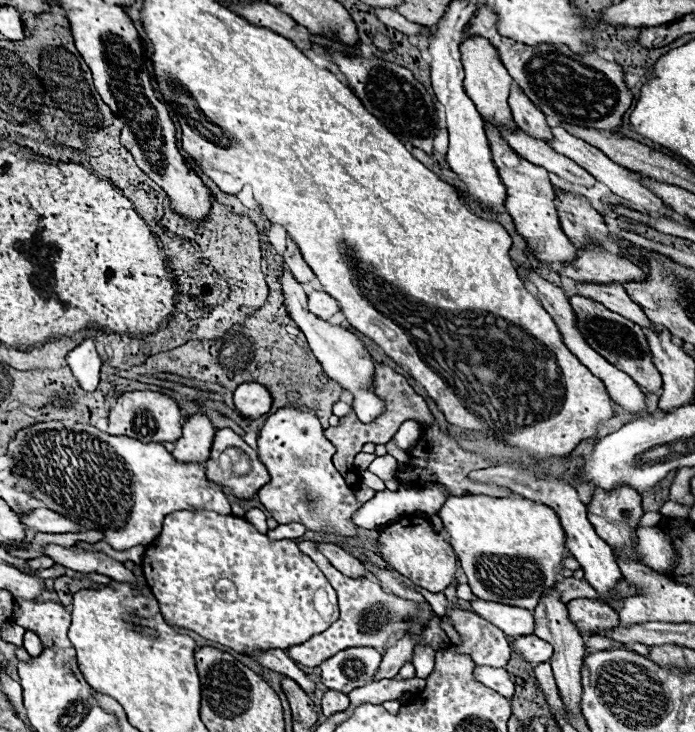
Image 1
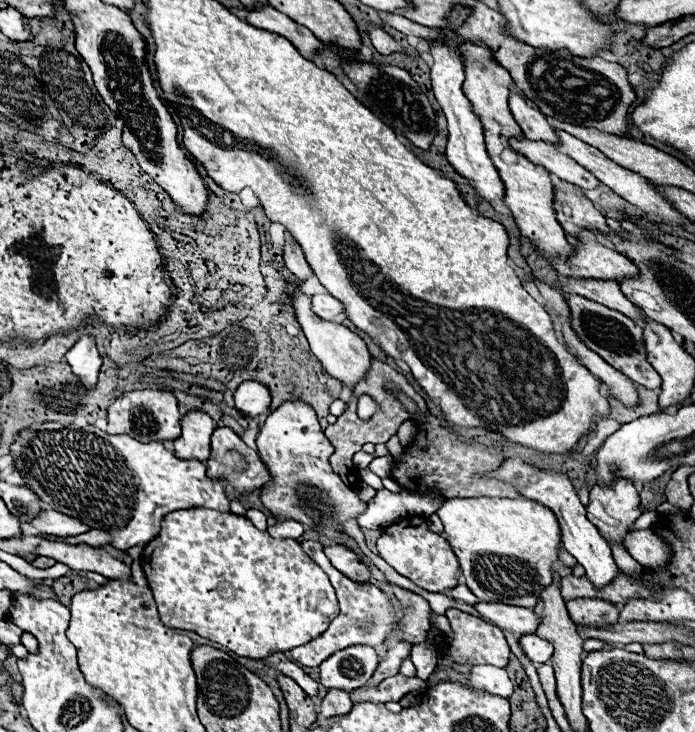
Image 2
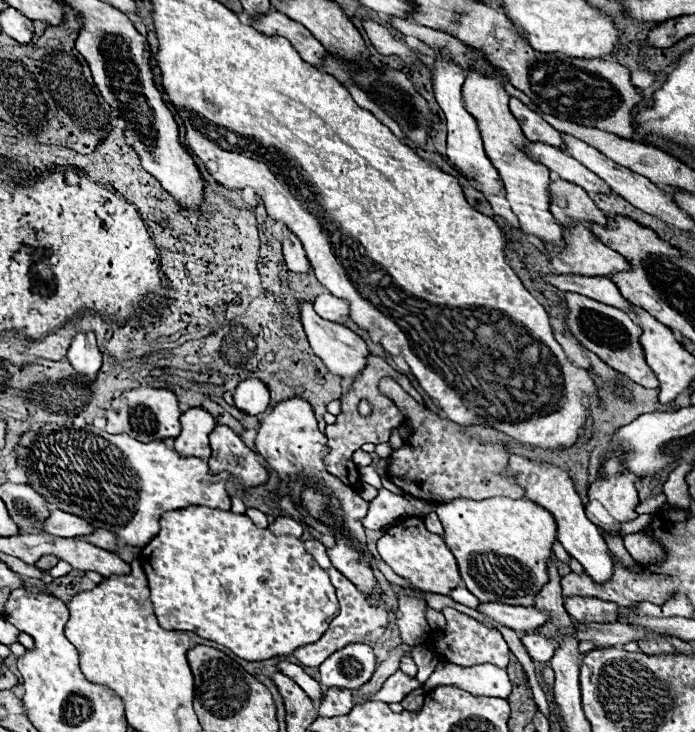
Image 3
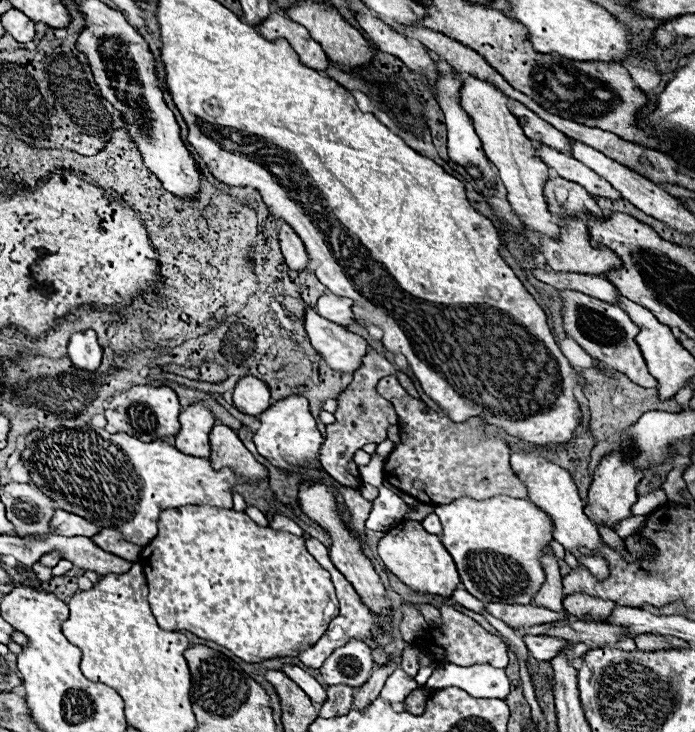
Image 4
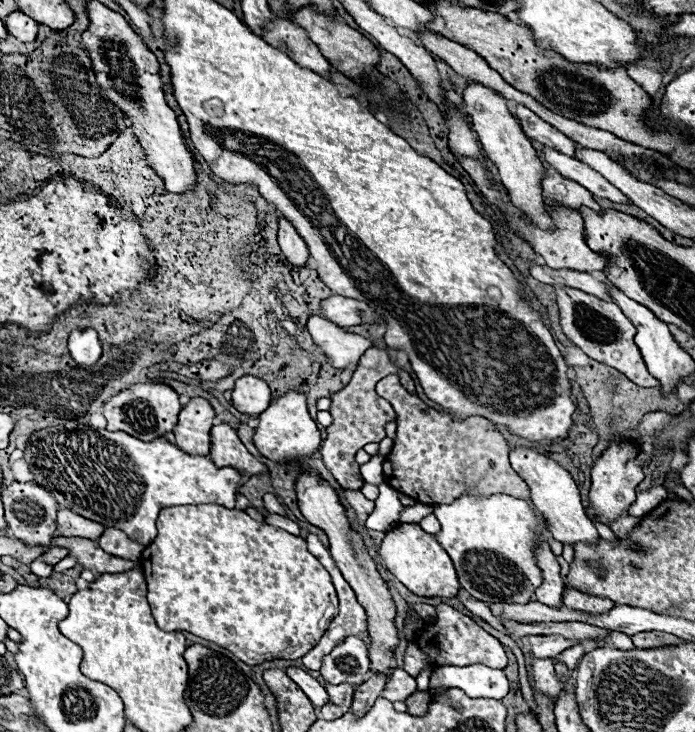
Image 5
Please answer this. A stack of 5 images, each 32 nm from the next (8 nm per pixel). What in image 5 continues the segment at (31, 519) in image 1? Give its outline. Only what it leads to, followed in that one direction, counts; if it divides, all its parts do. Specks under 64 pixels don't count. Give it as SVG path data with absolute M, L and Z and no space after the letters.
M60 510L56 514L56 528L62 536L82 536L82 538L98 538L104 532L104 526L94 524L92 520L86 520L84 516L76 516L76 512Z

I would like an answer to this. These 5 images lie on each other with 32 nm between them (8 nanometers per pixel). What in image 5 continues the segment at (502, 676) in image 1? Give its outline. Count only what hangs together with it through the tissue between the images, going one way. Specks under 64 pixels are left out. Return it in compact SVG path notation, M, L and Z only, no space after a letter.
M484 664L472 666L438 666L430 676L430 688L462 688L470 698L500 700L508 694L510 684L504 670Z

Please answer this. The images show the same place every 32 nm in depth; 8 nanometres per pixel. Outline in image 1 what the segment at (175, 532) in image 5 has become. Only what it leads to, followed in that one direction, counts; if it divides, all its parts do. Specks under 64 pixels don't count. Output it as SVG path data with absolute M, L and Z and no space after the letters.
M178 510L172 512L164 518L164 528L158 534L158 538L154 538L154 542L146 548L144 556L142 556L142 570L144 570L144 578L150 586L150 590L154 592L162 616L164 620L168 620L170 626L182 626L188 630L198 632L200 636L204 636L206 640L212 642L220 642L236 652L246 652L246 650L270 650L270 648L290 648L294 644L302 644L306 640L310 640L310 636L324 632L326 628L330 628L330 624L334 624L338 620L338 602L336 602L336 592L334 588L328 584L326 576L320 572L320 568L302 552L298 552L296 542L292 540L278 540L272 542L268 540L266 534L260 534L250 522L246 522L244 518L238 516L222 516L216 512L186 512L186 510Z

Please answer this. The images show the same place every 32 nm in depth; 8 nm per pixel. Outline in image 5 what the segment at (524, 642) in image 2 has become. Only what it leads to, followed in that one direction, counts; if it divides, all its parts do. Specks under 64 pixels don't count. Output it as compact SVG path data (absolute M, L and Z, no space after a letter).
M526 636L526 640L532 648L532 654L542 660L554 658L574 644L574 640L566 640L562 636Z

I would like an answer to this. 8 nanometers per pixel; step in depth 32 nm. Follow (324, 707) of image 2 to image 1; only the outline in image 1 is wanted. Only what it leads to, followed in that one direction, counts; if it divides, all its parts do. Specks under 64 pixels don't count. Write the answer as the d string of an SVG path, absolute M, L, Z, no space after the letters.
M328 690L324 696L322 696L322 712L326 716L332 716L336 712L344 712L348 708L348 696L342 694L342 692L334 692L334 690Z

